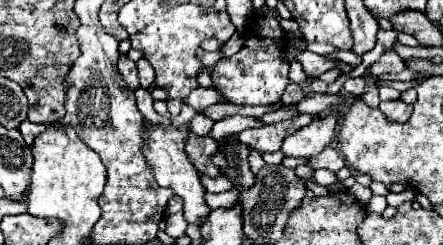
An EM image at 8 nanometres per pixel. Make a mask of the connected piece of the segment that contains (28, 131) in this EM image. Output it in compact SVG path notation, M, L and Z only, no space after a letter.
M28 118L20 124L20 132L22 132L24 142L26 142L28 146L32 146L32 140L34 140L40 132L44 132L44 130L46 130L46 126L44 126L44 124L34 124L34 122L30 122Z

